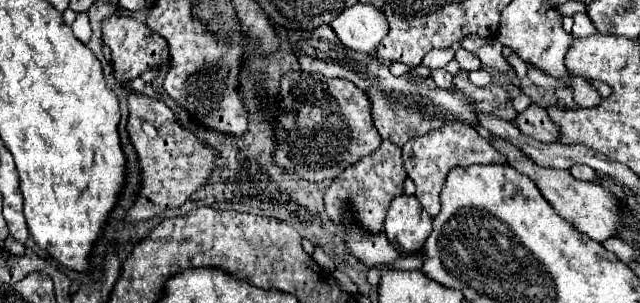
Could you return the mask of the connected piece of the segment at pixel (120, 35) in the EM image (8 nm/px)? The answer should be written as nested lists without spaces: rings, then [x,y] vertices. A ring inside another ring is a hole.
[[[110,16],[102,22],[102,40],[112,50],[114,60],[114,72],[118,82],[128,82],[132,78],[138,78],[146,70],[154,70],[162,64],[168,64],[168,44],[164,38],[160,38],[156,32],[148,30],[146,24],[130,18],[130,16]]]

